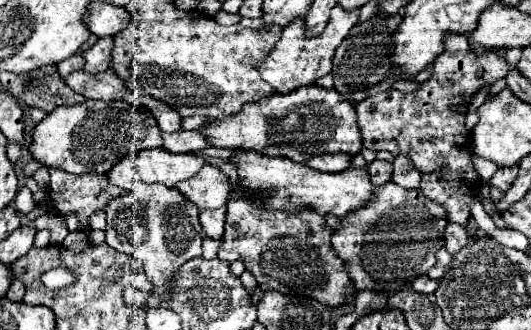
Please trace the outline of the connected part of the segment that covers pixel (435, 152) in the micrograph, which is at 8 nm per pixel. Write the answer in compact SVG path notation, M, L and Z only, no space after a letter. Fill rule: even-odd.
M447 35L445 51L431 67L431 79L421 83L415 93L389 89L357 103L357 125L365 147L377 149L379 143L385 141L391 143L391 151L409 155L419 173L423 173L421 193L427 199L441 203L451 223L467 225L471 217L469 205L477 199L481 189L481 177L471 159L471 131L465 127L467 107L477 91L503 79L509 73L509 65L497 51L475 55L467 35ZM479 69L483 69L481 77L477 75Z

